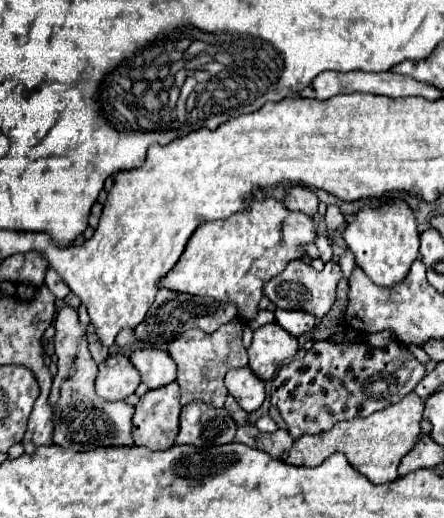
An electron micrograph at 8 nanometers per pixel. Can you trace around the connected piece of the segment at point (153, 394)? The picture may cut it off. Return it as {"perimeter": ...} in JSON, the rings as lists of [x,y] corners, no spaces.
{"perimeter":[[[168,383],[160,389],[152,389],[140,397],[136,405],[136,413],[132,417],[132,439],[136,445],[142,445],[150,451],[168,449],[174,445],[176,435],[180,433],[180,387],[176,383]]]}

